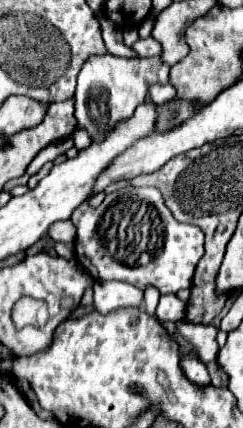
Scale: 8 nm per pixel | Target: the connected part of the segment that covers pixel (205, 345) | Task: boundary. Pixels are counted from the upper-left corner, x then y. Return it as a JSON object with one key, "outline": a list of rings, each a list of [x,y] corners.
{"outline":[[[184,320],[176,322],[180,335],[198,349],[201,361],[205,364],[215,360],[218,355],[216,336],[218,329],[212,325],[190,324]]]}

